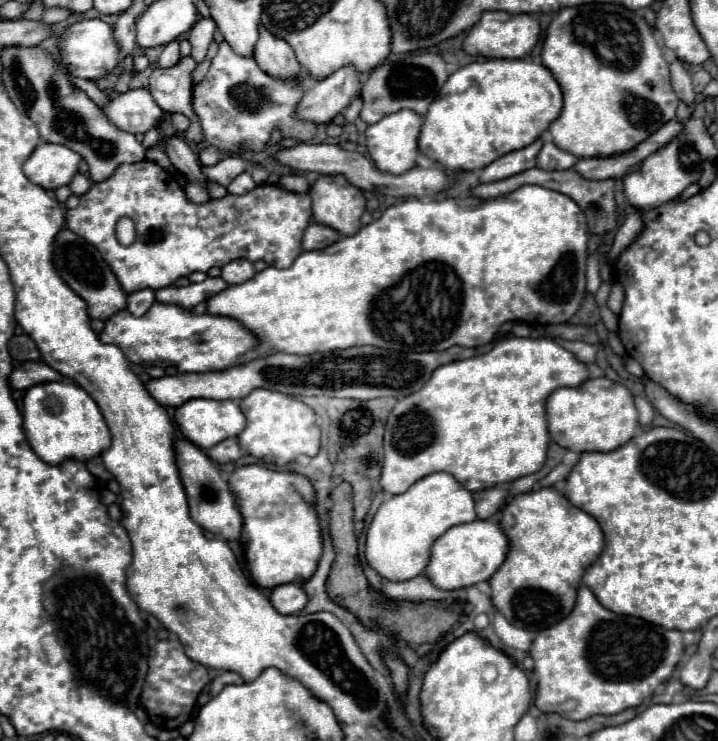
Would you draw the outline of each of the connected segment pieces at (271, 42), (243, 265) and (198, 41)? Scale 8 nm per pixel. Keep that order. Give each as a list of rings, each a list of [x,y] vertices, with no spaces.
[[[265,27],[259,29],[259,41],[253,57],[267,75],[277,79],[299,79],[301,75],[301,65],[297,63],[289,43],[273,37]]]
[[[247,259],[231,261],[231,263],[227,263],[221,271],[223,271],[223,273],[221,273],[221,279],[225,279],[225,283],[229,283],[229,285],[245,283],[247,279],[251,279],[251,277],[255,275],[253,263],[247,261]]]
[[[201,17],[201,19],[193,25],[193,29],[189,31],[189,41],[191,41],[191,47],[193,47],[191,57],[193,57],[197,63],[201,63],[201,61],[205,59],[207,47],[209,47],[209,43],[213,41],[215,29],[217,29],[217,27],[215,27],[215,23],[213,23],[211,17]]]

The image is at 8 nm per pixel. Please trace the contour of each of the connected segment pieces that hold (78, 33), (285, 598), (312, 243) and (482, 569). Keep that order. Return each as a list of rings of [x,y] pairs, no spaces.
[[[85,19],[69,25],[59,37],[59,55],[61,55],[61,63],[67,67],[71,75],[91,81],[111,73],[121,61],[119,47],[113,41],[113,27],[101,19]]]
[[[285,583],[285,585],[279,585],[271,591],[269,601],[273,603],[273,607],[279,613],[293,615],[305,607],[307,595],[299,583]]]
[[[311,223],[303,237],[303,249],[305,251],[323,249],[327,245],[333,245],[339,237],[341,237],[341,233],[337,233],[333,227],[327,227],[321,223]]]
[[[475,519],[471,523],[451,527],[433,543],[425,575],[429,575],[429,579],[433,579],[433,583],[437,583],[437,587],[441,587],[443,591],[471,587],[481,581],[487,581],[501,567],[507,551],[509,543],[499,523]]]

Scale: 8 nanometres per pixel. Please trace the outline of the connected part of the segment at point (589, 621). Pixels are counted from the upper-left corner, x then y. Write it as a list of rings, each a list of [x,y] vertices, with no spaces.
[[[581,585],[573,611],[553,627],[539,631],[531,643],[529,655],[535,661],[533,675],[537,677],[537,709],[579,721],[591,715],[615,715],[629,707],[637,707],[643,697],[651,695],[671,677],[671,671],[683,657],[683,633],[675,629],[667,631],[637,617],[617,615],[605,609],[589,591],[589,587]]]

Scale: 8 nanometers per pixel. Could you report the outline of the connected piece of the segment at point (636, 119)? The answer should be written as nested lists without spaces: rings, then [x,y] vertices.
[[[613,3],[561,9],[547,29],[541,59],[559,81],[565,101],[563,111],[557,121],[551,123],[549,133],[557,147],[577,155],[579,159],[629,151],[629,147],[637,147],[637,143],[653,135],[653,131],[663,123],[675,119],[679,99],[669,81],[669,63],[665,61],[651,27],[635,11]]]

